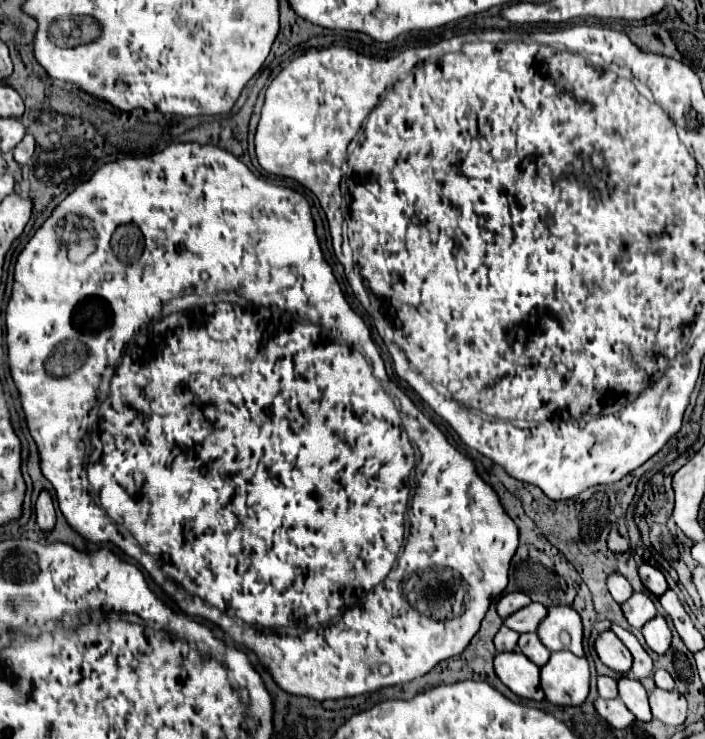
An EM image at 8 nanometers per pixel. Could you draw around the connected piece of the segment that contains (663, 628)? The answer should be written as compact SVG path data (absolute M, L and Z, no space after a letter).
M657 614L651 622L647 622L643 628L641 628L643 636L645 636L645 642L647 646L657 652L657 654L665 654L665 650L669 648L671 644L671 630L665 622L665 618L661 614Z

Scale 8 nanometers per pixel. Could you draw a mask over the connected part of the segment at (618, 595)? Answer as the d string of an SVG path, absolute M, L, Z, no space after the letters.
M613 572L613 574L607 576L607 590L609 590L609 594L611 594L619 604L623 604L623 602L631 596L631 592L633 592L629 580L627 580L623 574L619 574L619 572Z

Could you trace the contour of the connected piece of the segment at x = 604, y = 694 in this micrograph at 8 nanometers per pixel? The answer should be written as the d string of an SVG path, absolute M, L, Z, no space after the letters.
M609 676L597 678L597 690L599 690L601 698L617 698L617 682Z

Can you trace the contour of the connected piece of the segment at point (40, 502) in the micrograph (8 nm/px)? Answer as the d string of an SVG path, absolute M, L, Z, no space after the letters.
M41 490L35 502L35 514L37 514L37 524L41 530L53 530L55 526L55 506L51 500L51 494L47 490Z

